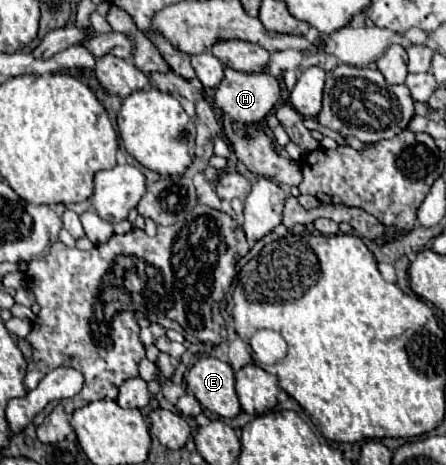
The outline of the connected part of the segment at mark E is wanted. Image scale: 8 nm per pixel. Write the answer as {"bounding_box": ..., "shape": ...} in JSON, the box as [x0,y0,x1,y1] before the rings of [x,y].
{"bounding_box":[186,357,240,419],"shape":[[[204,357],[194,363],[186,375],[186,385],[202,407],[228,419],[240,413],[240,401],[234,391],[234,371],[216,357]]]}

